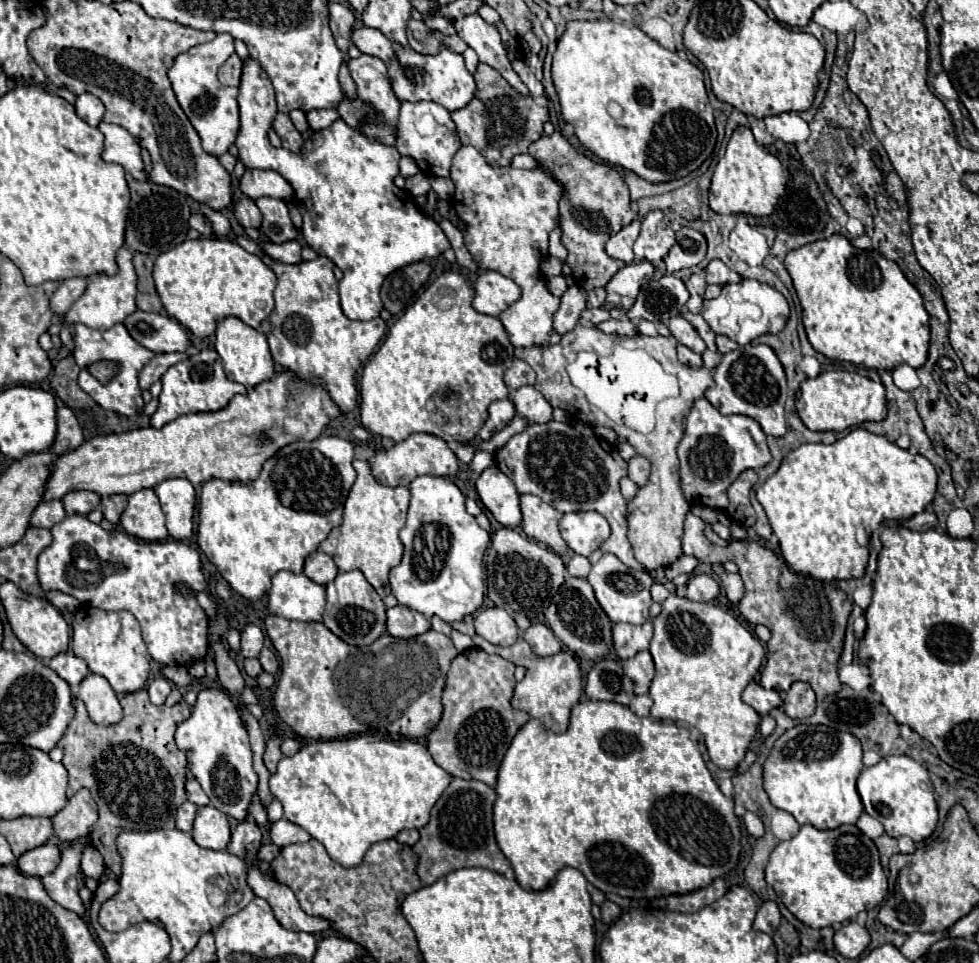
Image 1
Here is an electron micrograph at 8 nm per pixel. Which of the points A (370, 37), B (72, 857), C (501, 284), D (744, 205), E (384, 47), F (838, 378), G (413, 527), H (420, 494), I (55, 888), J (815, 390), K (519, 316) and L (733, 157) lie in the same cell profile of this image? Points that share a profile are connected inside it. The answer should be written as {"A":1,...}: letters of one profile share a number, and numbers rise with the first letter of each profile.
{"A":1,"B":2,"C":3,"D":4,"E":1,"F":5,"G":6,"H":6,"I":2,"J":5,"K":7,"L":4}

